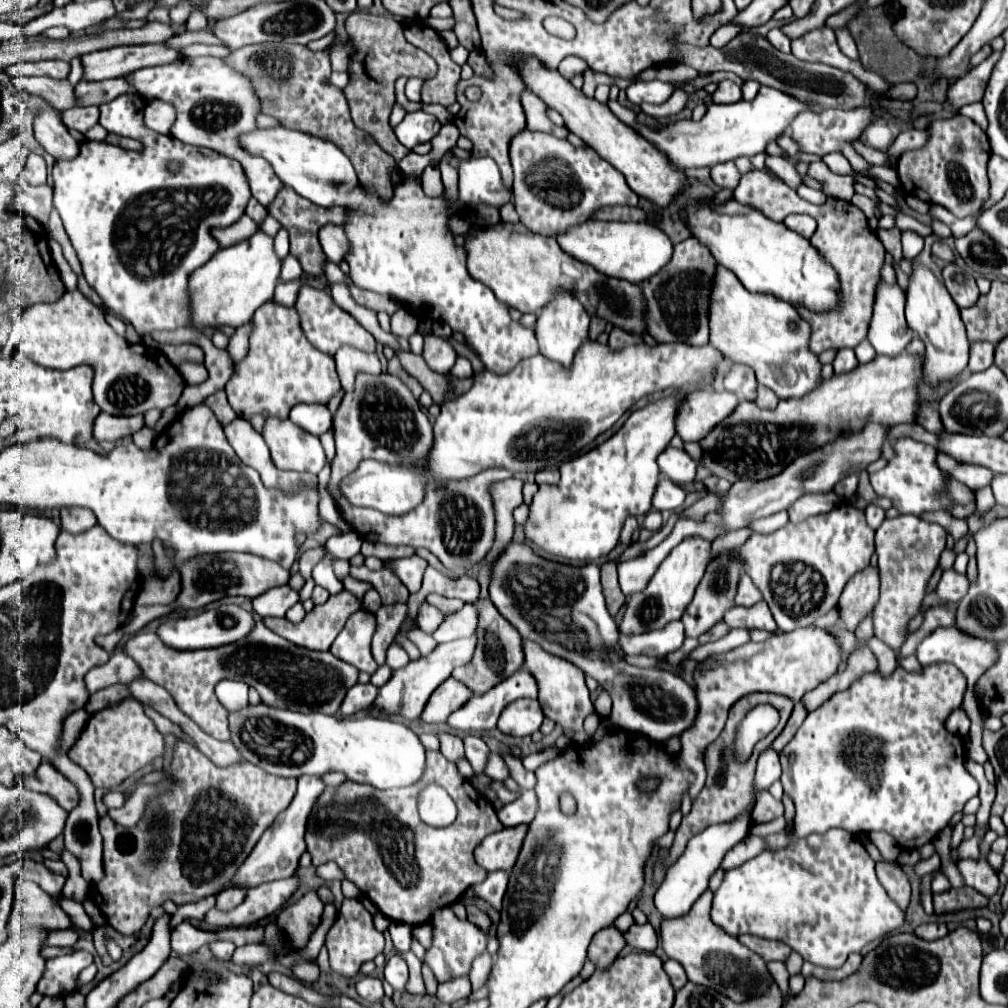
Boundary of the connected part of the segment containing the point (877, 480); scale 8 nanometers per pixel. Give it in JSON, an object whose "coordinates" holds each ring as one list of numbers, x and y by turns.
{"coordinates":[[899,437,893,443,893,459,887,465,869,475,869,481,879,497,891,499,893,507,899,515,923,515,929,511,951,511,953,505,969,505,975,503,975,491,967,485,959,483,953,477,945,477,943,471,937,467,937,451,931,445,919,443,911,437]]}

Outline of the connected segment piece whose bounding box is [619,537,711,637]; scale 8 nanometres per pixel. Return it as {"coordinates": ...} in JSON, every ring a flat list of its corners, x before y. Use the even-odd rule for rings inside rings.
{"coordinates":[[687,537,685,541,681,541,665,557,665,561,659,565,659,569,655,571,655,575,651,577,647,587,633,593,633,595,629,595,625,615,623,615,621,623,619,623,621,635,627,635,627,637,641,635,645,631,655,631,659,627,665,627,669,621,681,619,687,605,693,599,695,587,699,585,709,559,711,559,711,543,707,539],[645,621,647,621,647,627,645,627]]}

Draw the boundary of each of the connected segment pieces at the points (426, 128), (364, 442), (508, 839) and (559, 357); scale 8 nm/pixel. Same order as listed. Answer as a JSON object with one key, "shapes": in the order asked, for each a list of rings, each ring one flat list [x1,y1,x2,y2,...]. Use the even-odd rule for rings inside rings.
{"shapes":[[[415,111,407,113,405,119,395,127,395,135,407,149,413,149,419,143,431,141,439,133,439,129,441,125,433,115,425,111]],[[359,375,357,389,353,395,345,395,339,409,337,421,333,423,333,435,337,445,337,455,331,461,331,481,329,489,337,499,337,483,355,471,361,459,381,459,387,463,415,463,425,457,429,443,433,443,431,421,419,409,417,399,411,391,393,375]],[[517,825,517,827,507,827,497,833,487,835,483,843,475,849,477,865,489,873,511,871,519,857,527,831,529,831,527,825]],[[557,293,553,303,549,303,547,307,543,307,541,315,537,317,537,325,535,325,535,333,537,333,537,341,539,341,539,349,541,355,545,355,547,359,559,363,561,367,569,369,573,365,573,357,579,351,579,347,587,341,589,337,589,315,585,313,585,309,581,307,581,303,577,303,569,293]]]}

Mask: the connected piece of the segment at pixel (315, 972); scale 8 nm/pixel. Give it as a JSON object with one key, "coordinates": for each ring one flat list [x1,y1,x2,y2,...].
{"coordinates":[[301,963,301,965,293,967,293,975,295,975,299,981,313,983,313,981,319,979,319,967,317,967,317,963]]}

